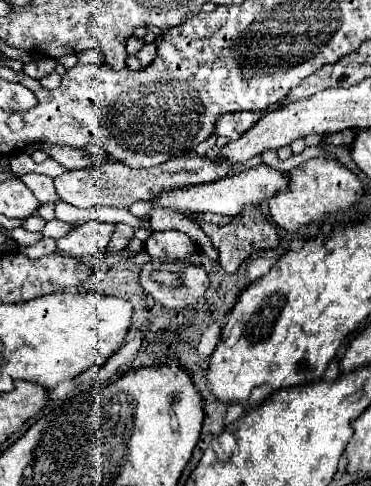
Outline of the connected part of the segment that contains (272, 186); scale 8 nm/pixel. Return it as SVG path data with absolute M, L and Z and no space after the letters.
M265 163L253 167L253 169L245 169L239 173L233 173L231 177L219 179L215 183L207 183L207 185L193 185L187 189L173 189L171 193L163 193L163 197L159 197L159 201L153 201L153 205L161 205L161 207L173 207L181 213L189 213L189 211L199 211L199 213L219 213L219 215L237 215L239 209L243 209L245 205L259 205L261 201L267 201L269 197L275 195L275 191L285 189L287 187L287 177L281 171L275 171L271 167L267 167Z

